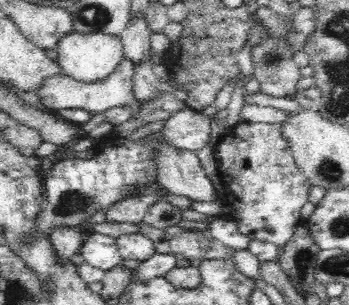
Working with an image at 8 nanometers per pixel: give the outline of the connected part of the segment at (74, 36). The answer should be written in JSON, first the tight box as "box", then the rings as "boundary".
{"box":[56,31,125,82],"boundary":[[[72,31],[60,38],[56,46],[56,61],[63,74],[80,82],[100,82],[116,70],[125,57],[120,36],[104,33],[82,33]]]}

